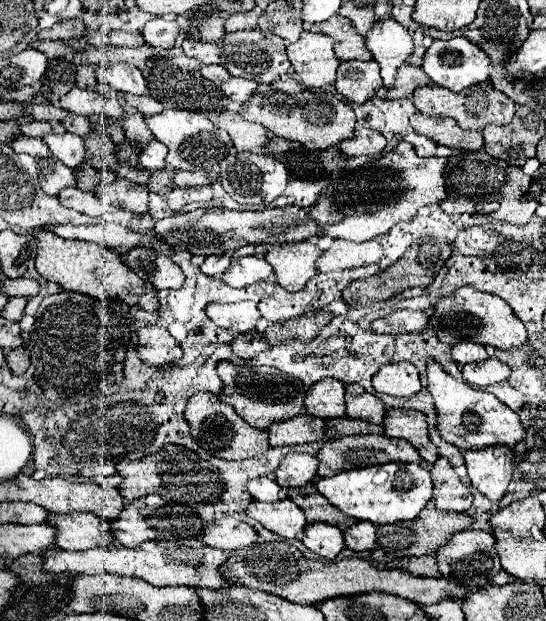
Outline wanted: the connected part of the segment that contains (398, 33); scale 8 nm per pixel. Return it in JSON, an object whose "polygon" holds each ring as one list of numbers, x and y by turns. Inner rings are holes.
{"polygon":[[386,17,370,29,366,37,366,47,372,51,374,61,378,61,382,69,384,87,390,89,396,81,396,71,414,51,412,37,398,21]]}

